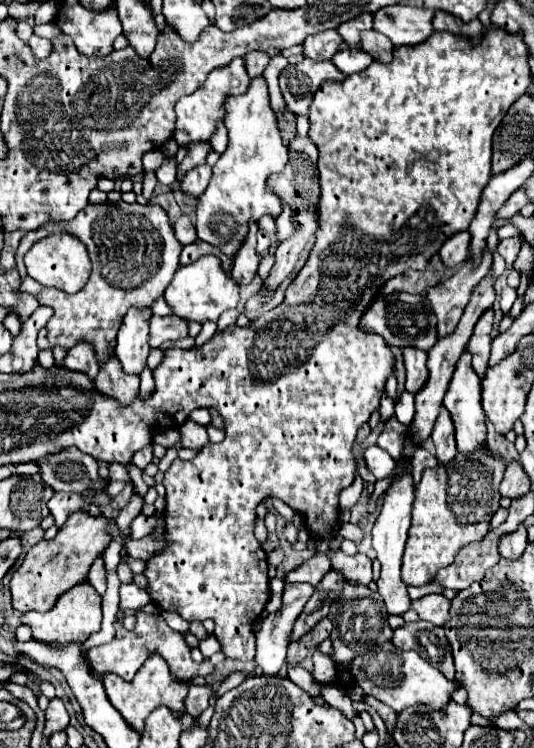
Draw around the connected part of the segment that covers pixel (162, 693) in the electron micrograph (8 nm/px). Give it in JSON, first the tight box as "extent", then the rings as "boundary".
{"extent":[102,656,190,732],"boundary":[[[148,656],[148,660],[142,664],[142,668],[136,672],[134,680],[130,680],[130,682],[120,680],[120,676],[108,672],[108,676],[102,676],[102,684],[104,684],[104,690],[106,690],[112,706],[138,732],[144,730],[146,716],[158,706],[168,706],[174,712],[182,712],[184,698],[186,698],[188,686],[190,686],[190,684],[176,684],[176,680],[172,680],[172,672],[168,672],[168,664],[162,656]]]}

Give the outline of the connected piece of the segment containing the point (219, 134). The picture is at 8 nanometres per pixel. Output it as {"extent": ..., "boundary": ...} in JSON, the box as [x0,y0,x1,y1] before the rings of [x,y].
{"extent":[210,122,226,154],"boundary":[[[218,122],[218,130],[210,138],[210,144],[212,144],[212,150],[216,150],[218,154],[224,152],[224,148],[226,148],[226,128],[222,126],[222,122]]]}

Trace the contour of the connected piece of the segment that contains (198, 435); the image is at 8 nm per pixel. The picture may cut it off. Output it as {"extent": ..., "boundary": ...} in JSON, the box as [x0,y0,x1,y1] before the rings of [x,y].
{"extent":[180,420,208,446],"boundary":[[[186,420],[180,426],[180,434],[182,434],[182,444],[184,446],[206,446],[208,444],[208,434],[206,428],[200,424],[194,424],[192,420]]]}

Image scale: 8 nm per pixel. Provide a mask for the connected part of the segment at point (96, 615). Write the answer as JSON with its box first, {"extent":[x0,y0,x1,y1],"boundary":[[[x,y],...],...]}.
{"extent":[22,580,102,644],"boundary":[[[84,580],[84,584],[76,584],[76,588],[70,588],[60,596],[60,600],[54,604],[48,612],[36,612],[30,610],[22,616],[22,624],[28,624],[32,628],[32,638],[52,644],[66,644],[66,642],[84,642],[92,632],[100,630],[102,622],[102,596],[94,590],[94,586]]]}

